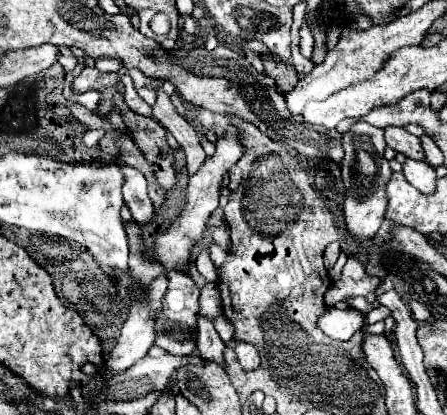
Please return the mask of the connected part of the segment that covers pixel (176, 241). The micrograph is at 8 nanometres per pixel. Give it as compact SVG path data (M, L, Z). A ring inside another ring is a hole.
M229 125L225 129L223 135L217 137L217 151L213 157L207 157L205 163L201 165L201 169L189 177L189 187L187 187L187 205L183 207L183 213L175 219L175 223L167 229L167 233L157 233L155 235L155 243L151 247L151 257L159 259L163 263L163 267L167 269L179 269L183 271L187 261L189 261L189 253L191 253L191 247L195 245L195 241L201 239L205 227L207 227L207 219L209 215L213 213L213 209L217 209L219 205L219 191L223 187L223 179L227 175L227 171L243 157L245 149L243 149L243 143L239 139L239 133L241 129L235 127L235 125Z

